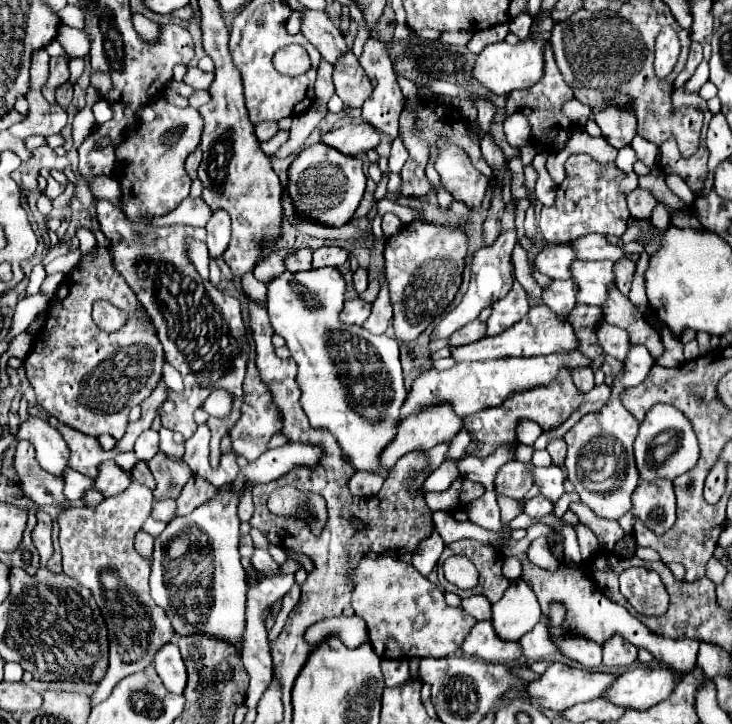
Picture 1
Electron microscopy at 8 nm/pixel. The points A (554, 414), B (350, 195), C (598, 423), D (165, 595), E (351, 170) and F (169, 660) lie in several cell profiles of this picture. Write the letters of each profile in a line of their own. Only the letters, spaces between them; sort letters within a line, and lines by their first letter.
A
B E
C
D
F

